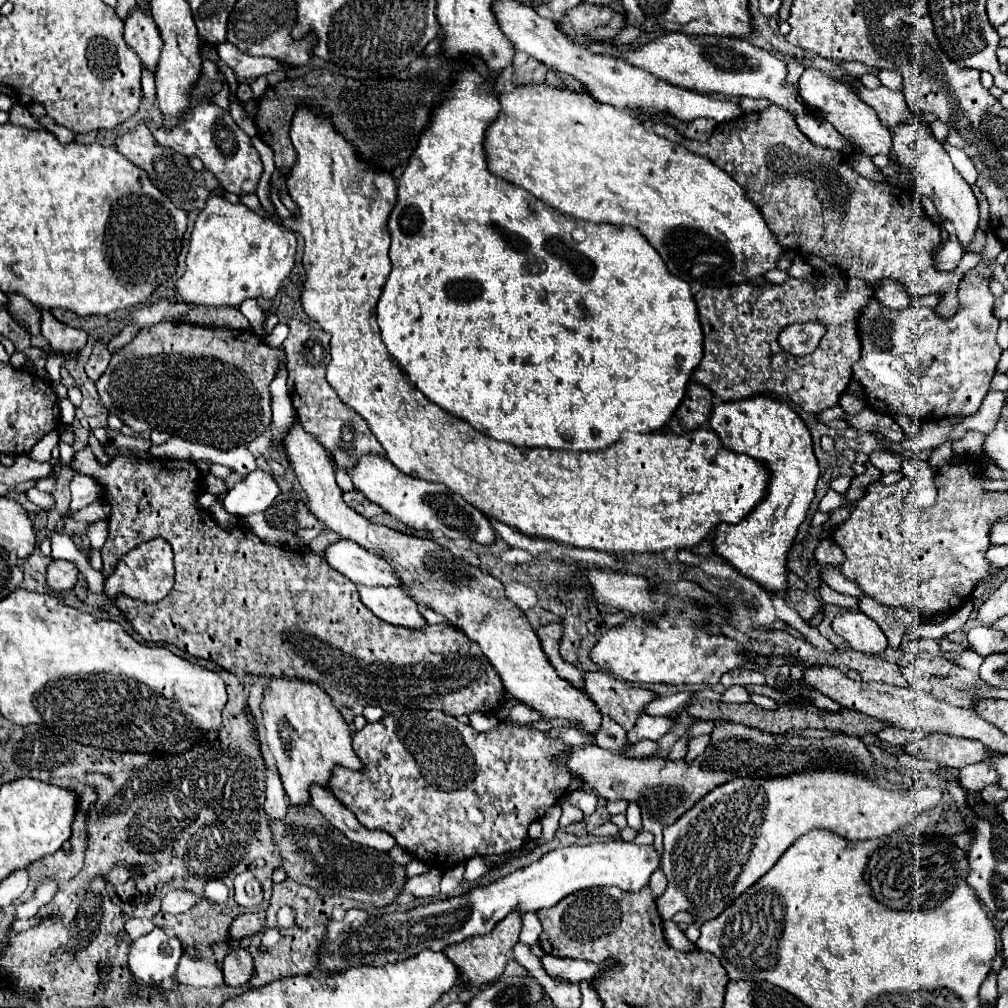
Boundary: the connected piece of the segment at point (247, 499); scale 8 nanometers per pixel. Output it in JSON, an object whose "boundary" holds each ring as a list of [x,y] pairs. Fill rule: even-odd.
{"boundary":[[[256,469],[228,491],[228,497],[224,499],[224,509],[232,515],[246,517],[250,513],[268,509],[278,493],[280,487],[274,481],[272,473]]]}

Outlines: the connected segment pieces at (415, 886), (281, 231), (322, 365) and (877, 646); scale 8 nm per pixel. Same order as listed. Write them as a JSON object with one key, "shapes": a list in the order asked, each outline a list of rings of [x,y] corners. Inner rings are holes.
{"shapes":[[[[428,869],[426,873],[408,879],[402,893],[412,893],[416,899],[432,899],[440,893],[440,879],[442,879],[440,869]]],[[[212,195],[206,207],[200,211],[194,229],[190,233],[192,245],[186,257],[186,273],[174,283],[176,295],[190,305],[204,305],[204,307],[238,307],[244,299],[276,297],[282,281],[290,275],[294,267],[294,251],[296,251],[296,237],[288,231],[278,217],[262,211],[252,211],[246,205],[230,203],[224,197]]],[[[288,321],[290,335],[284,341],[284,351],[288,359],[288,391],[292,405],[300,415],[304,429],[318,437],[318,441],[332,453],[336,463],[336,481],[342,491],[354,491],[352,479],[346,475],[346,469],[356,465],[356,461],[368,453],[384,457],[384,449],[368,429],[366,421],[340,401],[336,391],[326,381],[326,365],[330,363],[330,337],[324,331],[318,331],[302,321]],[[314,355],[314,367],[312,367]]],[[[850,609],[844,613],[838,613],[832,621],[834,633],[844,637],[844,641],[854,649],[870,655],[880,655],[886,651],[886,635],[878,627],[876,621],[872,621],[868,615],[864,615],[858,609]]]]}

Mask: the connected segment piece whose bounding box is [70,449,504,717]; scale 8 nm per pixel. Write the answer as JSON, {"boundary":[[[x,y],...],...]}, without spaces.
{"boundary":[[[82,449],[74,455],[74,459],[70,461],[70,467],[76,473],[88,475],[92,477],[98,485],[102,485],[104,489],[104,499],[112,505],[112,513],[108,517],[108,539],[102,547],[102,575],[108,577],[114,569],[116,563],[122,555],[126,555],[128,551],[132,551],[134,547],[138,547],[144,541],[150,541],[154,537],[162,537],[170,543],[172,551],[174,551],[174,565],[176,565],[176,581],[174,581],[174,589],[168,593],[168,597],[164,597],[158,603],[140,603],[134,601],[126,595],[118,595],[114,599],[116,607],[122,611],[122,615],[126,617],[126,621],[132,625],[132,629],[142,635],[146,641],[152,643],[170,643],[176,645],[182,651],[188,651],[194,657],[200,659],[208,659],[214,661],[216,665],[220,665],[222,669],[234,673],[234,675],[258,675],[258,677],[288,677],[288,679],[300,679],[300,681],[314,681],[316,685],[320,685],[320,689],[324,689],[330,699],[334,701],[336,707],[344,705],[344,707],[354,707],[354,705],[362,705],[362,707],[370,707],[370,705],[378,705],[382,707],[386,713],[394,713],[400,711],[402,707],[416,707],[416,709],[436,709],[448,715],[470,715],[474,711],[480,713],[488,713],[494,715],[496,709],[500,707],[500,697],[502,697],[502,681],[498,679],[496,671],[492,669],[492,665],[488,663],[488,659],[484,657],[484,653],[480,651],[480,647],[470,641],[462,631],[448,627],[448,625],[428,625],[424,629],[404,629],[404,627],[394,627],[388,625],[384,621],[380,621],[374,613],[370,613],[368,607],[364,607],[364,603],[358,597],[356,585],[352,581],[348,581],[348,577],[344,577],[342,573],[336,573],[336,569],[332,569],[322,555],[312,553],[312,551],[288,551],[288,549],[280,549],[280,547],[272,547],[262,543],[256,535],[248,533],[248,529],[244,529],[244,525],[236,525],[232,529],[222,529],[218,527],[216,519],[212,517],[212,513],[208,509],[202,509],[198,503],[198,491],[204,489],[204,477],[200,475],[200,471],[196,469],[196,465],[192,461],[176,461],[176,459],[140,459],[140,457],[130,457],[130,455],[118,455],[114,457],[108,465],[102,465],[96,455],[90,449]]]}

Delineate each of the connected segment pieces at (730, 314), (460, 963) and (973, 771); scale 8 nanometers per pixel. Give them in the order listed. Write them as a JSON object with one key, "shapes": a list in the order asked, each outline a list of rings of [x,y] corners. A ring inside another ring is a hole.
{"shapes":[[[[768,107],[758,113],[746,113],[738,119],[718,123],[712,137],[706,143],[682,137],[668,123],[654,123],[654,133],[662,135],[696,155],[708,157],[714,165],[724,169],[746,193],[746,197],[756,205],[772,205],[776,213],[776,239],[782,245],[796,245],[796,251],[804,255],[808,265],[814,267],[814,277],[824,277],[818,285],[790,279],[784,285],[770,285],[756,277],[756,281],[746,281],[728,287],[704,287],[694,295],[698,317],[704,333],[704,355],[700,365],[692,371],[692,381],[706,385],[720,401],[746,399],[750,395],[768,393],[780,395],[808,413],[820,413],[822,409],[838,405],[840,395],[846,391],[852,365],[860,359],[860,339],[856,333],[856,317],[872,299],[878,283],[892,279],[904,285],[912,297],[940,293],[940,303],[934,307],[944,319],[952,317],[958,309],[958,283],[964,273],[940,273],[934,269],[934,255],[941,246],[941,229],[932,223],[920,205],[920,197],[912,189],[890,185],[886,181],[872,183],[856,173],[848,165],[848,157],[840,151],[824,149],[808,141],[798,129],[794,119],[786,119],[786,111],[778,107]],[[820,321],[826,325],[826,333],[818,349],[804,357],[794,357],[784,353],[776,343],[780,331],[792,323]]],[[[510,913],[506,919],[502,919],[494,927],[492,933],[482,935],[482,937],[470,937],[456,945],[448,945],[444,949],[444,955],[460,969],[460,981],[464,987],[478,987],[478,985],[494,983],[504,971],[508,953],[518,943],[518,935],[520,935],[520,913]]],[[[970,765],[960,771],[960,781],[970,791],[982,791],[988,785],[998,783],[1000,775],[996,773],[996,769],[992,769],[988,765]]]]}

